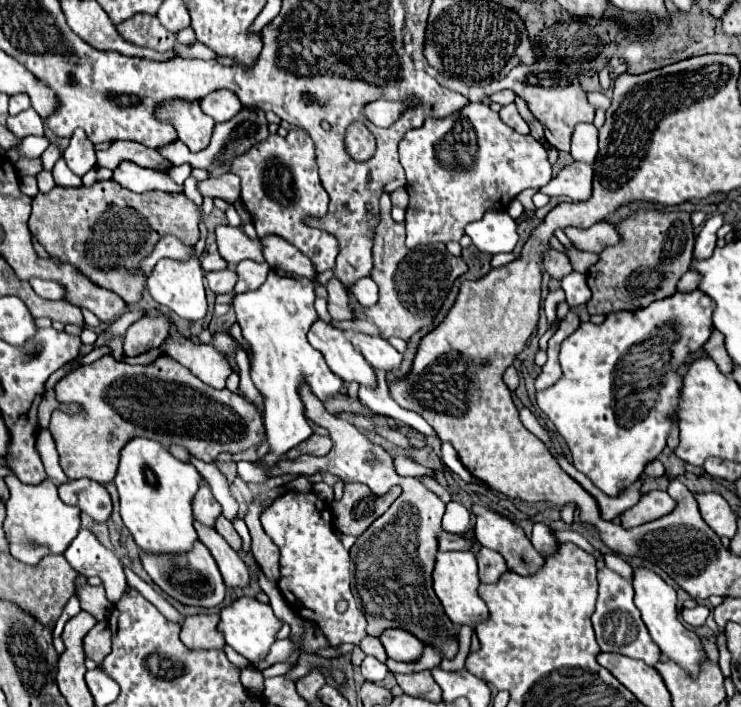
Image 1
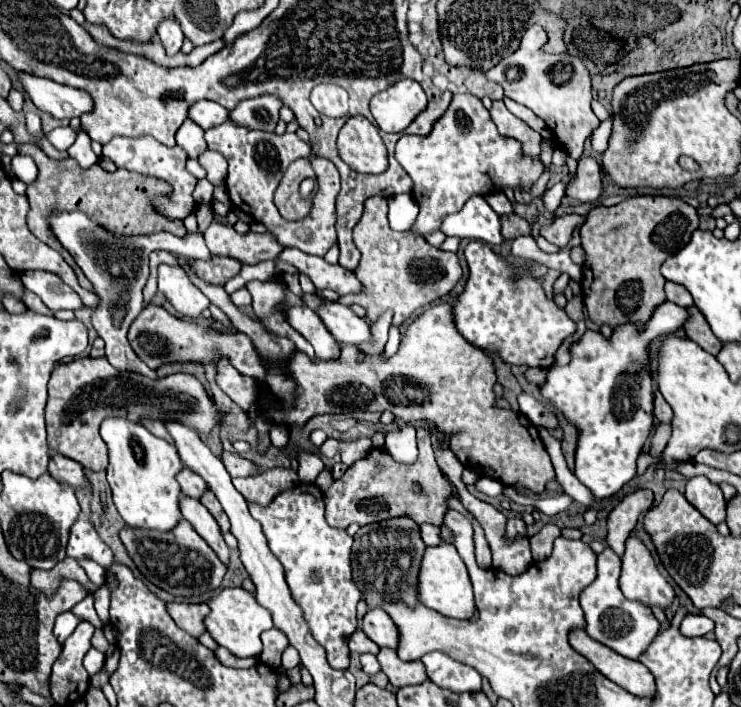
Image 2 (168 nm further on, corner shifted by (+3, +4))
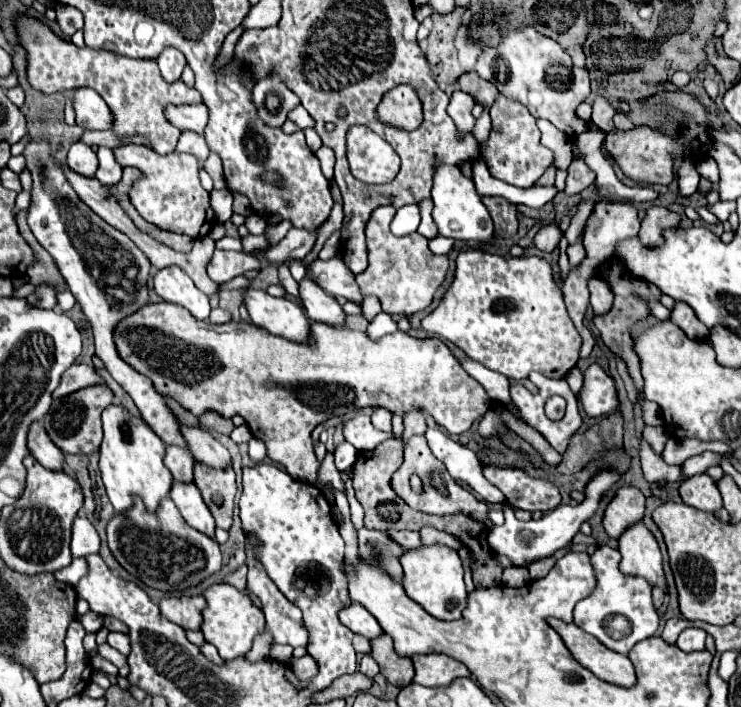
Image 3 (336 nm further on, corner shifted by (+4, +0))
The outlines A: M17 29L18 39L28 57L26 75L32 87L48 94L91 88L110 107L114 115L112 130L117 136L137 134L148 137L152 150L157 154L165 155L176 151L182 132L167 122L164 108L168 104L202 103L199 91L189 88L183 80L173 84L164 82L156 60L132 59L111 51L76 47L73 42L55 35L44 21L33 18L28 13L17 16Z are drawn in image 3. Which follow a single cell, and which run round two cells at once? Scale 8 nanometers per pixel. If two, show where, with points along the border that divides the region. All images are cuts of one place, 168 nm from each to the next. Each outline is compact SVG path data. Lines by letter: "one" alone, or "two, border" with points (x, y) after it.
A: one

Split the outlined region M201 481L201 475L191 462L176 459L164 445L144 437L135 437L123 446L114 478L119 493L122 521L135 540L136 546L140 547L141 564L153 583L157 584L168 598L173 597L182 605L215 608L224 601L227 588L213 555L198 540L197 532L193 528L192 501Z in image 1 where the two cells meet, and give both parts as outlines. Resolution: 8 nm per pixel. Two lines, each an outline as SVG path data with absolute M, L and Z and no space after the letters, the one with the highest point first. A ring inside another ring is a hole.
M135 437L123 446L114 478L119 493L120 515L136 546L144 553L182 554L198 540L193 528L192 501L202 481L191 462L176 459L164 445Z
M199 540L193 542L190 551L182 554L152 554L139 551L139 558L145 571L168 598L177 600L182 605L215 608L220 606L226 596L227 588L224 585L221 572L207 547Z

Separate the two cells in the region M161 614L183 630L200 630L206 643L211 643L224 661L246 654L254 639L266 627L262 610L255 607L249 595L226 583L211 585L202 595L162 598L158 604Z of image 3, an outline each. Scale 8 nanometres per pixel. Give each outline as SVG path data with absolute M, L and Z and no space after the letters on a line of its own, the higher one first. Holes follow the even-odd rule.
M226 583L211 585L202 595L205 597L206 607L201 611L200 631L203 632L205 642L211 643L224 661L250 651L256 636L266 627L263 611L255 607L246 592L238 591L236 587Z
M200 594L182 597L170 596L162 598L158 607L164 617L180 625L183 630L197 631L201 628L201 611L206 607L206 600Z

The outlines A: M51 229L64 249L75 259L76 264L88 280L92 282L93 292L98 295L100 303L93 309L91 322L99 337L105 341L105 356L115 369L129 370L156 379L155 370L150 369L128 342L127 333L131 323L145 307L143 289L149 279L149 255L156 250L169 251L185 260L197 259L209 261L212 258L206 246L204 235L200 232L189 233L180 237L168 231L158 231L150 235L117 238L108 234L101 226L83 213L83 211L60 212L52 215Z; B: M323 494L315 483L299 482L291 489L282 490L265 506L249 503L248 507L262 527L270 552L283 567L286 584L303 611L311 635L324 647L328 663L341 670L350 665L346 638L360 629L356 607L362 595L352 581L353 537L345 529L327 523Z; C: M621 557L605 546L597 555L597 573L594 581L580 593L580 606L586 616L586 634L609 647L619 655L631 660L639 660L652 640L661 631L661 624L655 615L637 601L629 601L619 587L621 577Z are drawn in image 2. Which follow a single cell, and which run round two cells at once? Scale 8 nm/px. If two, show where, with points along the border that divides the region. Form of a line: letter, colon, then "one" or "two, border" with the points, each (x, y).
A: one
B: one
C: one

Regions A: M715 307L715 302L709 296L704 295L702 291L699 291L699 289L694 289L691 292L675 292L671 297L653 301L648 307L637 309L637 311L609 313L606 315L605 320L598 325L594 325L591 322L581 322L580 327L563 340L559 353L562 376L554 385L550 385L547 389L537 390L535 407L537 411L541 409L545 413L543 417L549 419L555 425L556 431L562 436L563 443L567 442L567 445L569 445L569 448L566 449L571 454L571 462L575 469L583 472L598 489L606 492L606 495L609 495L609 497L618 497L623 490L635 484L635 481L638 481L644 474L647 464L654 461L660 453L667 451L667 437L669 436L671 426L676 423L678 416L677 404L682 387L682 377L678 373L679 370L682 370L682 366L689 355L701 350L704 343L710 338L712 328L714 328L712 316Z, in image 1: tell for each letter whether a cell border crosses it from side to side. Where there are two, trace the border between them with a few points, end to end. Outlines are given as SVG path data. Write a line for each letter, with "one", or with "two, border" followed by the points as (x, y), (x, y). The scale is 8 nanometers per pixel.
A: one

